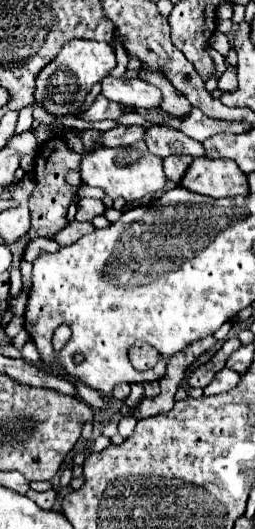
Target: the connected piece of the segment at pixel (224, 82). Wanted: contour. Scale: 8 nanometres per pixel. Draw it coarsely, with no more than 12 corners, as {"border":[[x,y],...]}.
{"border":[[225,60],[225,72],[219,78],[223,92],[237,88],[237,68]]}

